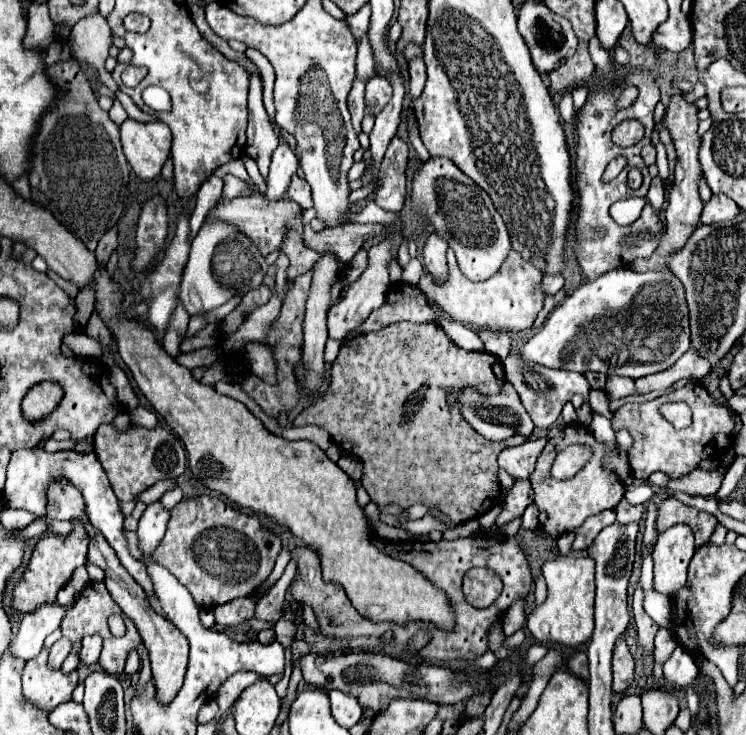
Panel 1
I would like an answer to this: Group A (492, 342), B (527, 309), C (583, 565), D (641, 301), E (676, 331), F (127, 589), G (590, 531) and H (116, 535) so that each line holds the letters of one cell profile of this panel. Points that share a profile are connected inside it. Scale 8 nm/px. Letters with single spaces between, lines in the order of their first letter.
A
B
C
D E
F
G
H

